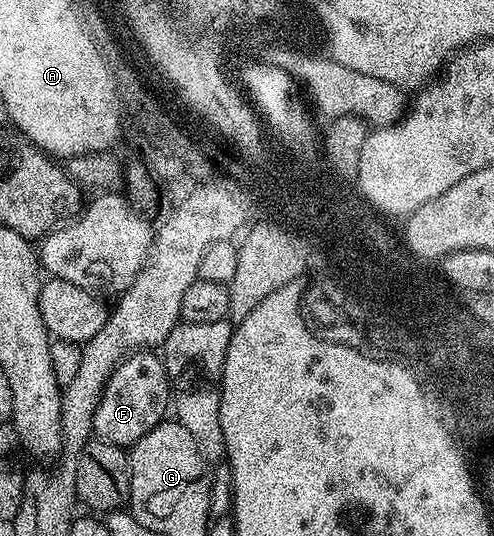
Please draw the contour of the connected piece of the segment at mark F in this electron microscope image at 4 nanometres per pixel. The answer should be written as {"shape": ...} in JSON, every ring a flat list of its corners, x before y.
{"shape":[[142,349,133,355,126,355,125,360,111,373,111,377,103,389,93,418,93,435,105,443,129,449,147,433,151,433,151,429,155,429,166,418,165,410,168,407,170,410,171,407,168,370,170,371,170,368,167,366,166,360,156,350]]}

